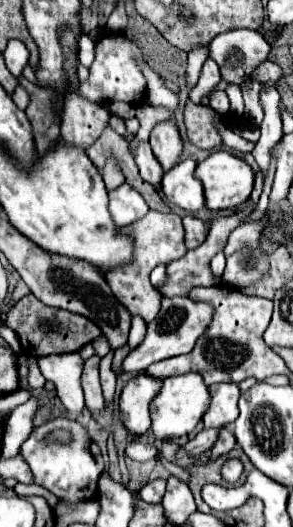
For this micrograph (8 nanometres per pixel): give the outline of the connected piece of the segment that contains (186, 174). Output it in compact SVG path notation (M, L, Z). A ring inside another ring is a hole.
M186 159L180 161L174 169L170 169L170 173L164 173L162 179L162 191L166 199L182 207L184 211L192 211L192 213L206 207L204 187L194 177L194 169L196 169L196 161Z

